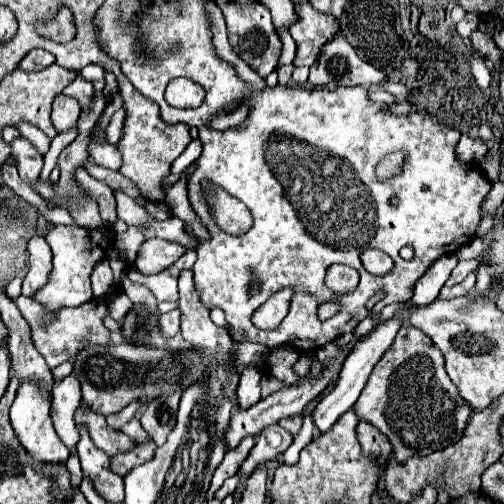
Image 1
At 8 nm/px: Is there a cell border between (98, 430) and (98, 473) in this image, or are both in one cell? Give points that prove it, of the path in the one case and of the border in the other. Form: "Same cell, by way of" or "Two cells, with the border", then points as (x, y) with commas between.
Two cells, with the border (78, 426), (83, 425), (87, 429), (93, 444), (110, 457)

